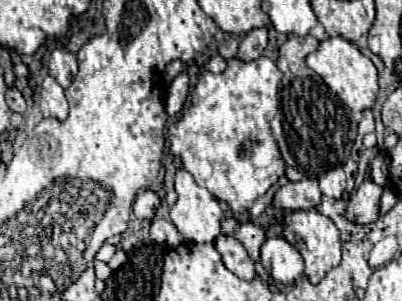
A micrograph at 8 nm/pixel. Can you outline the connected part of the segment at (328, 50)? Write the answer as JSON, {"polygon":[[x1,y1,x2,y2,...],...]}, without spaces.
{"polygon":[[335,36,329,40,323,40,319,44,319,48,307,56,307,66,317,72,325,84,341,98,343,104,347,104,353,112,361,112,367,110,375,104,377,92,379,92,379,84,377,84,377,68,375,64,363,56,359,52,359,48,355,44,351,44,349,40]]}

